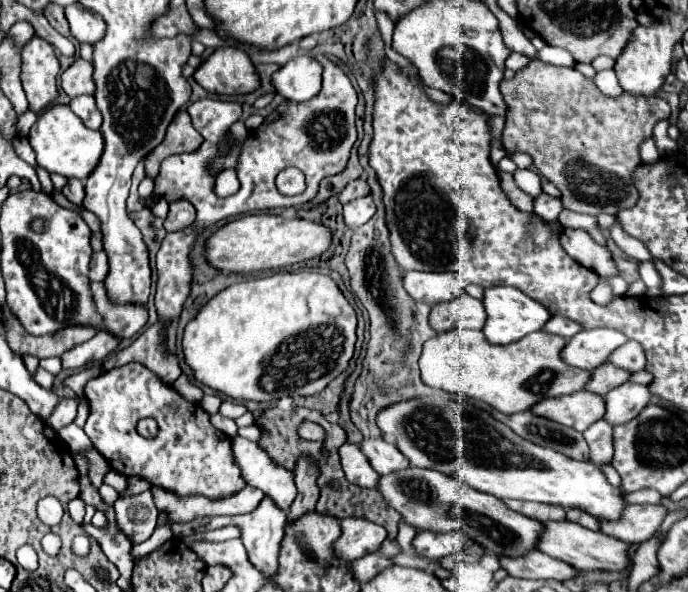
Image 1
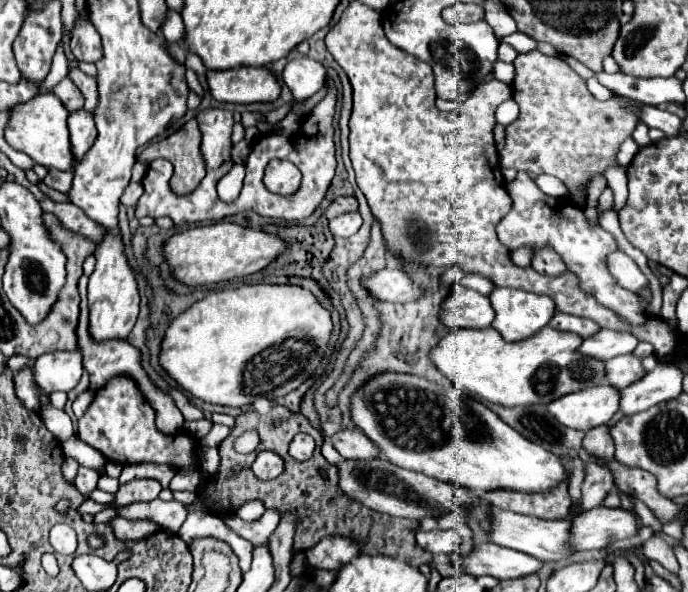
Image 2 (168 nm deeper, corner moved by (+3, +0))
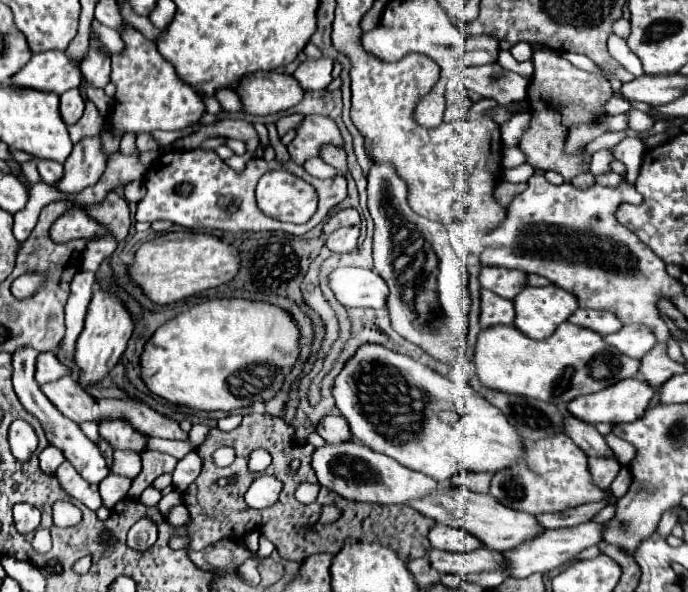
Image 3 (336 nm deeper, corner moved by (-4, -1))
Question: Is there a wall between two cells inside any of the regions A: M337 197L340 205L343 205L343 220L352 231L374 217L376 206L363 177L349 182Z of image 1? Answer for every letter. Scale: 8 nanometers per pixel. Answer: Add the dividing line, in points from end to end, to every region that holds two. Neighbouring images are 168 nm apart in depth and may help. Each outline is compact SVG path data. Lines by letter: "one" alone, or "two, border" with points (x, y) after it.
A: two, border (370, 195), (357, 197), (343, 205)

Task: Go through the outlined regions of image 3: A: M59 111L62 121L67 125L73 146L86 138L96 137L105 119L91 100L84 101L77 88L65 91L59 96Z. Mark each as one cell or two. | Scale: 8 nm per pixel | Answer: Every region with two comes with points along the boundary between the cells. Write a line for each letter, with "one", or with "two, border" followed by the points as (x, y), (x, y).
A: two, border (85, 102), (81, 117), (67, 127)

